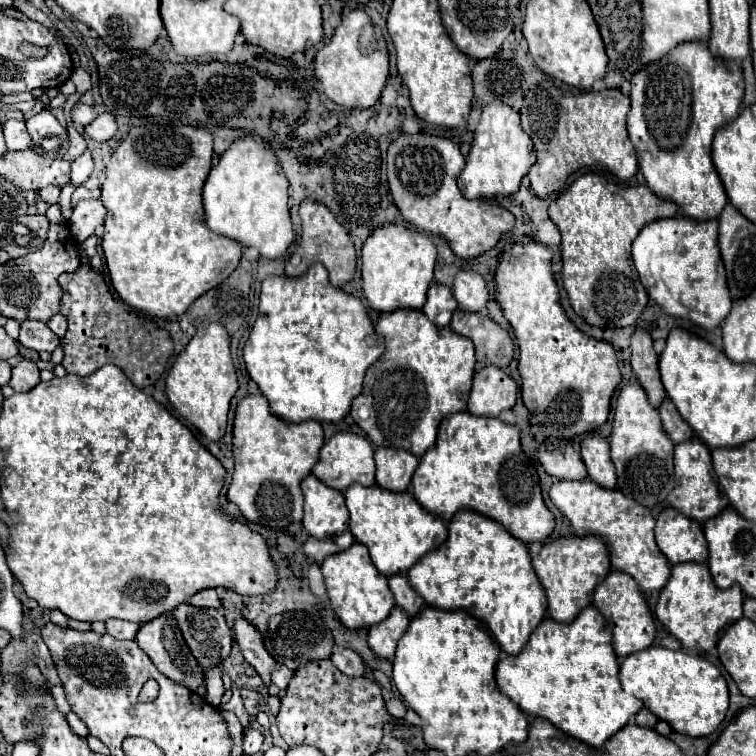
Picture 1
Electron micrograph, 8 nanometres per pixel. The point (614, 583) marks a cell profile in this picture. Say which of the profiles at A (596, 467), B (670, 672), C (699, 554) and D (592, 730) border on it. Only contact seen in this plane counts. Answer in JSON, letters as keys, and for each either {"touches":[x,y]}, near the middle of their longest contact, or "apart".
{"A":"apart","B":{"touches":[637,651]},"C":"apart","D":{"touches":[611,629]}}

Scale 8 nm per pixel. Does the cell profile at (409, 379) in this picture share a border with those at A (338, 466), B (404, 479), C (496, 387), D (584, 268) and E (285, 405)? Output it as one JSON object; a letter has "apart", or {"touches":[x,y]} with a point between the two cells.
{"A":{"touches":[370,440]},"B":{"touches":[399,448]},"C":{"touches":[470,390]},"D":"apart","E":{"touches":[370,366]}}

